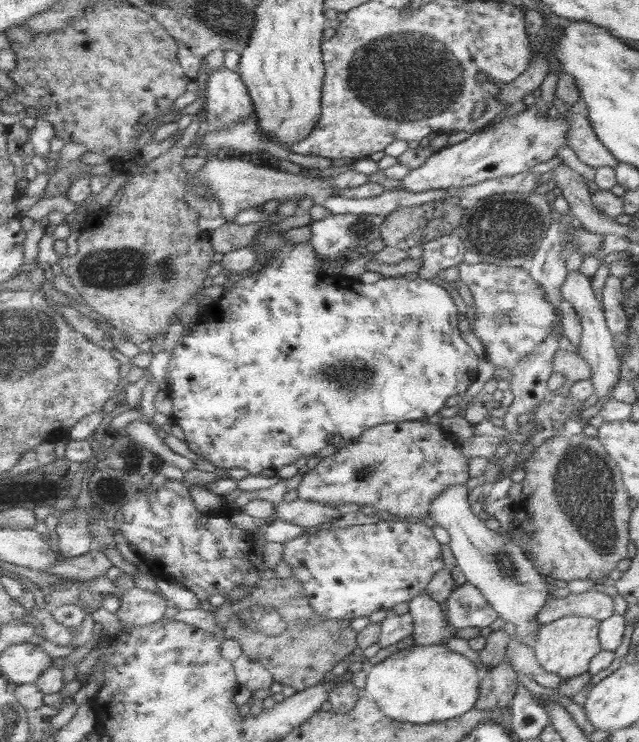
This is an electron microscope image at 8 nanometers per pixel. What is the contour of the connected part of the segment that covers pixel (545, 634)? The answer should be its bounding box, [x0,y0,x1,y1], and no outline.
[534,615,602,680]

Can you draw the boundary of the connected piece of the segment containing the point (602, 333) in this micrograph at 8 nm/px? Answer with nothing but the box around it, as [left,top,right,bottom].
[561,272,621,404]

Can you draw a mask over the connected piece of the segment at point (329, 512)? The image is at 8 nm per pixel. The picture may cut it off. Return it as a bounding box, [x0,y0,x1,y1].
[274,497,343,526]

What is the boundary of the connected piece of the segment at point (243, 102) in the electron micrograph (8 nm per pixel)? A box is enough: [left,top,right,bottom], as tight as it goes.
[207,67,256,128]

